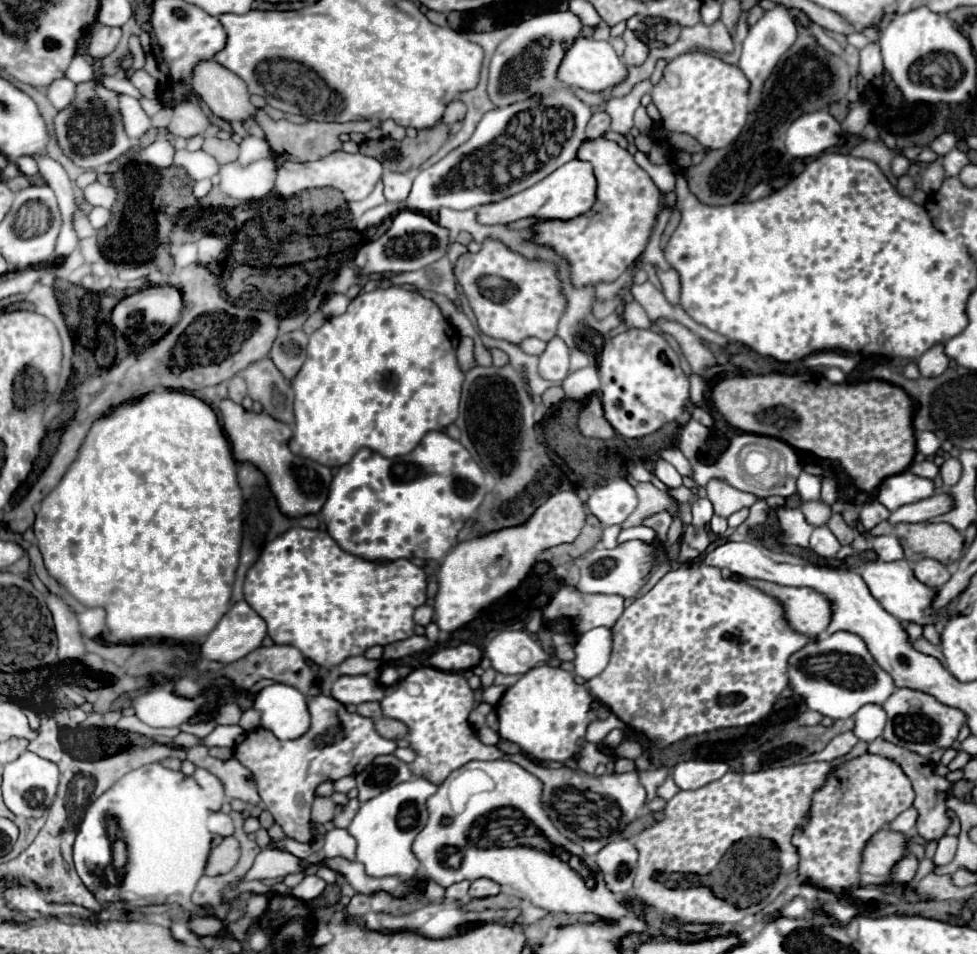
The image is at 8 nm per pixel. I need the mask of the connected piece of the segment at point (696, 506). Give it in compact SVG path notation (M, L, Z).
M695 499L693 501L693 527L705 527L709 525L711 517L713 517L713 505L709 499Z

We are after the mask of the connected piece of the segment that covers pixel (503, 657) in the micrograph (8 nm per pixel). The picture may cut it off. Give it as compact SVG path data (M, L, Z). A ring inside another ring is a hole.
M506 628L492 631L488 638L484 655L491 659L493 669L499 673L523 675L531 667L549 661L549 655L541 649L541 645L523 630Z

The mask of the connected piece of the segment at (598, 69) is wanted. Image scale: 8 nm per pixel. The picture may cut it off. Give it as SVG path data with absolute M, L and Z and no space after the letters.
M579 37L575 39L575 43L571 43L557 71L559 81L571 87L581 87L585 91L609 91L613 85L621 83L625 77L627 77L625 65L613 51L613 47L607 41L595 41L589 37Z

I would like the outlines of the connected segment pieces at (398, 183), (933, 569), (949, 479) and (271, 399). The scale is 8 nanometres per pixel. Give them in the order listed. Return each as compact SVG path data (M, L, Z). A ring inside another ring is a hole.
M385 171L383 173L383 183L385 183L385 197L389 201L401 203L407 199L411 193L411 175L409 173L395 173L395 171Z
M921 559L917 563L913 563L913 573L915 577L927 585L927 587L941 587L943 583L947 583L947 579L951 577L949 567L945 567L943 563L935 561L935 559Z
M945 459L945 463L941 465L941 479L943 479L943 485L945 487L953 487L959 479L961 479L961 463L959 463L959 459Z
M269 357L261 359L259 363L251 363L251 367L241 371L241 377L247 383L249 397L259 401L271 417L283 423L293 423L291 381L283 377Z

